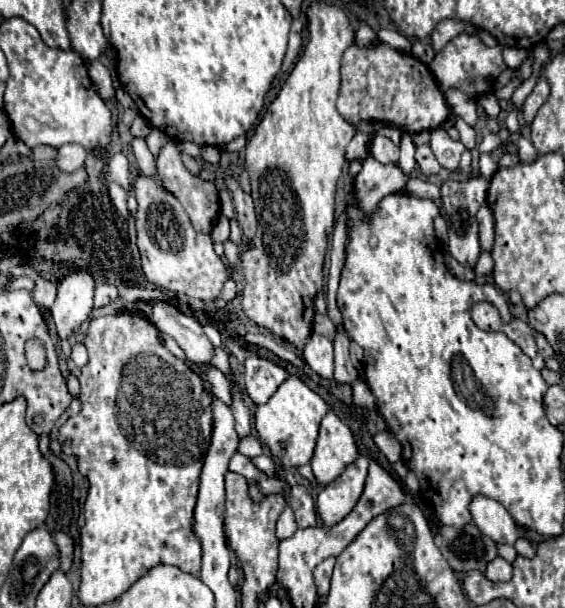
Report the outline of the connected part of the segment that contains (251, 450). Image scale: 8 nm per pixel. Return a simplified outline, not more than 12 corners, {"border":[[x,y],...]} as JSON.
{"border":[[245,437],[239,451],[247,457],[261,455],[261,445],[255,437]]}

